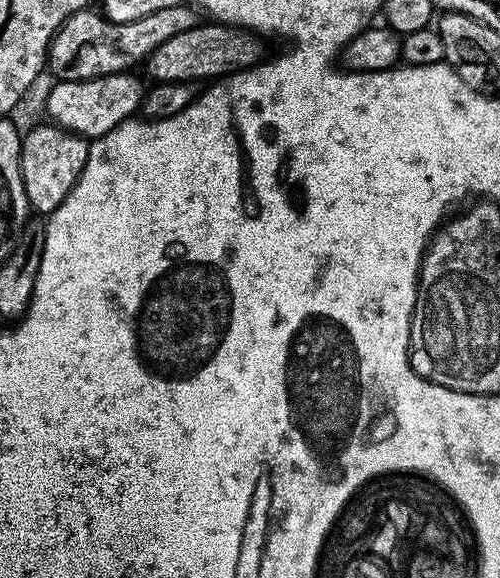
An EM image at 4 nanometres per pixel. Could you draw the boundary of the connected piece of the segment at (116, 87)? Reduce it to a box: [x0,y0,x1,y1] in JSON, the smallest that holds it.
[45,73,147,141]

